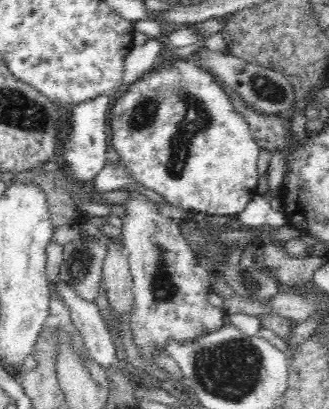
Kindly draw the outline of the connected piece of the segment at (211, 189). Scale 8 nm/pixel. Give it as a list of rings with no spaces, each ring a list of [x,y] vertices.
[[[177,58],[175,62],[153,68],[137,79],[125,92],[118,94],[111,120],[105,125],[112,131],[112,145],[131,176],[145,188],[165,196],[165,202],[192,213],[236,214],[257,195],[259,152],[261,147],[252,135],[245,117],[233,108],[226,86],[212,72],[193,58]]]

